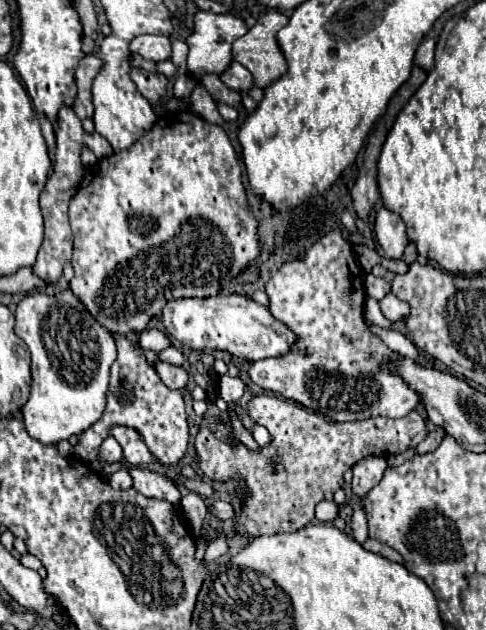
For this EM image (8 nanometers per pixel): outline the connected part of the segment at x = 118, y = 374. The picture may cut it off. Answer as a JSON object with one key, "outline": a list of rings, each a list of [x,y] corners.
{"outline":[[[113,334],[113,338],[117,346],[117,358],[111,366],[111,380],[109,380],[107,404],[103,416],[93,426],[89,426],[83,434],[79,434],[73,454],[83,462],[95,460],[101,442],[109,436],[109,430],[113,426],[127,426],[143,436],[145,444],[149,446],[149,452],[161,466],[175,466],[185,454],[189,442],[185,388],[177,388],[177,390],[167,388],[161,382],[155,368],[149,366],[149,362],[145,360],[145,354],[137,342],[121,334]]]}

